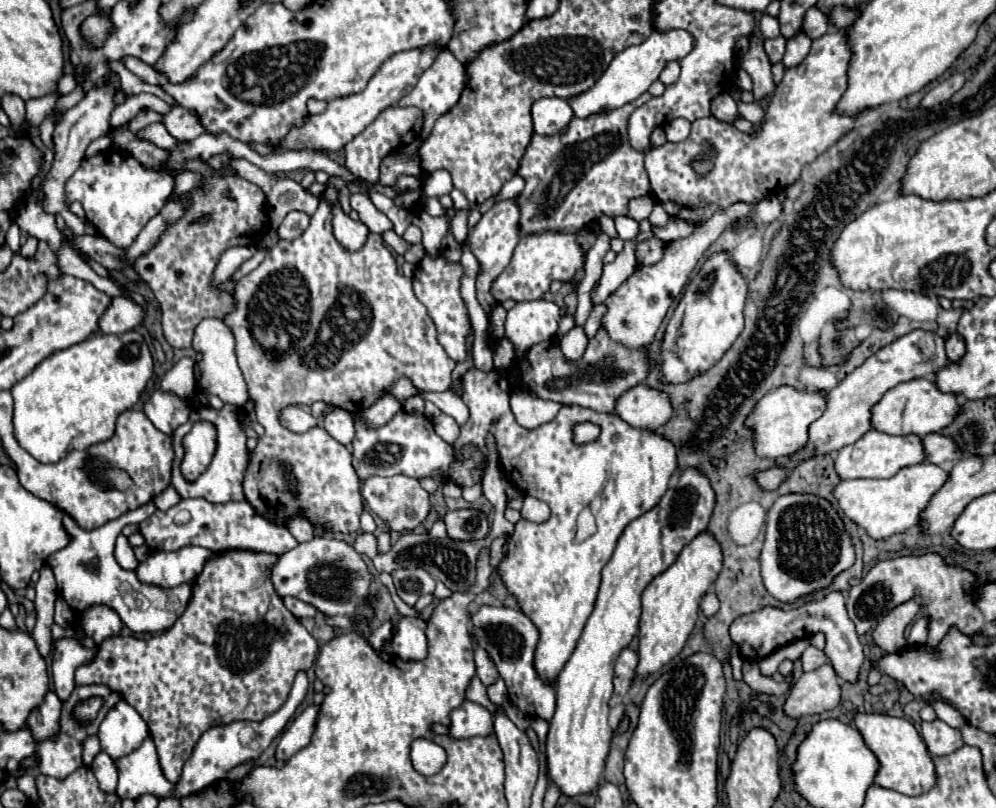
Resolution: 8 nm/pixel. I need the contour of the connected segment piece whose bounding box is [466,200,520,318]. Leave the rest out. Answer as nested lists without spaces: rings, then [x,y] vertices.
[[[506,200],[496,204],[492,210],[488,210],[486,214],[482,214],[482,218],[478,220],[476,226],[470,228],[468,236],[466,236],[466,246],[470,248],[470,252],[476,256],[480,270],[478,270],[478,278],[476,278],[476,296],[480,306],[484,308],[484,312],[488,314],[488,318],[492,316],[494,308],[496,308],[496,300],[490,294],[492,282],[504,272],[504,268],[508,266],[510,258],[512,258],[512,250],[516,248],[518,240],[520,240],[520,232],[518,232],[518,206],[514,200]]]

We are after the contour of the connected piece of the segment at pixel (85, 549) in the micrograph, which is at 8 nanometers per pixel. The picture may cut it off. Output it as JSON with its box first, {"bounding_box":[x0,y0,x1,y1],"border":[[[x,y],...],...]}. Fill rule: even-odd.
{"bounding_box":[48,502,192,632],"border":[[[148,502],[90,532],[82,530],[72,516],[64,514],[64,526],[72,536],[72,542],[66,548],[52,554],[52,558],[48,558],[48,566],[54,572],[58,594],[68,602],[68,606],[74,612],[82,614],[92,606],[104,604],[112,608],[132,632],[164,632],[170,626],[174,626],[180,614],[184,614],[192,596],[192,588],[188,584],[180,584],[172,590],[142,584],[134,572],[122,570],[114,557],[115,542],[122,528],[130,522],[142,522],[144,518],[152,516],[154,510],[154,502]]]}

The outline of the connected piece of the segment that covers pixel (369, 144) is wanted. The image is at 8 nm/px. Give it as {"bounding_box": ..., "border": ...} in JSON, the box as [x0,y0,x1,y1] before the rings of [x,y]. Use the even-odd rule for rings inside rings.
{"bounding_box":[344,108,422,182],"border":[[[386,108],[370,126],[366,126],[362,134],[358,134],[352,142],[344,146],[346,168],[362,180],[378,182],[378,166],[382,158],[388,156],[394,148],[400,148],[412,142],[414,138],[418,138],[420,130],[422,130],[422,112],[418,108]],[[412,128],[414,128],[414,136],[412,136]]]}

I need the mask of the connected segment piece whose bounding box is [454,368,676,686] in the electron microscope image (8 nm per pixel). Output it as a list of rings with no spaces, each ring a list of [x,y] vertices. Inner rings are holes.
[[[468,370],[462,376],[462,386],[462,400],[470,408],[470,418],[462,426],[454,448],[470,442],[486,454],[484,438],[492,432],[498,442],[498,460],[506,480],[514,482],[526,496],[546,502],[552,510],[546,522],[516,522],[514,532],[508,536],[506,558],[496,570],[506,590],[516,598],[520,610],[538,628],[536,674],[540,674],[542,682],[554,686],[594,608],[600,572],[610,560],[620,534],[632,520],[652,510],[664,496],[670,476],[676,470],[676,448],[650,430],[632,428],[614,414],[600,414],[582,406],[562,406],[552,422],[526,430],[516,422],[510,410],[510,382],[496,370]],[[576,422],[596,424],[600,436],[594,442],[576,446]],[[584,506],[592,506],[596,534],[584,542],[574,542],[576,518]]]

